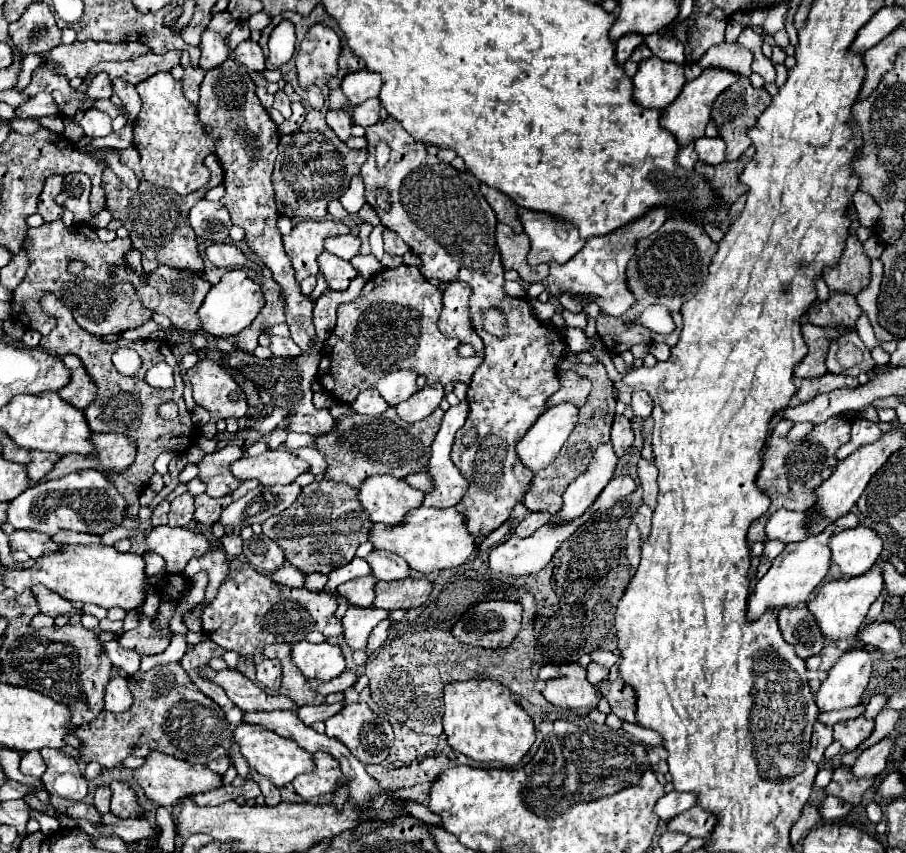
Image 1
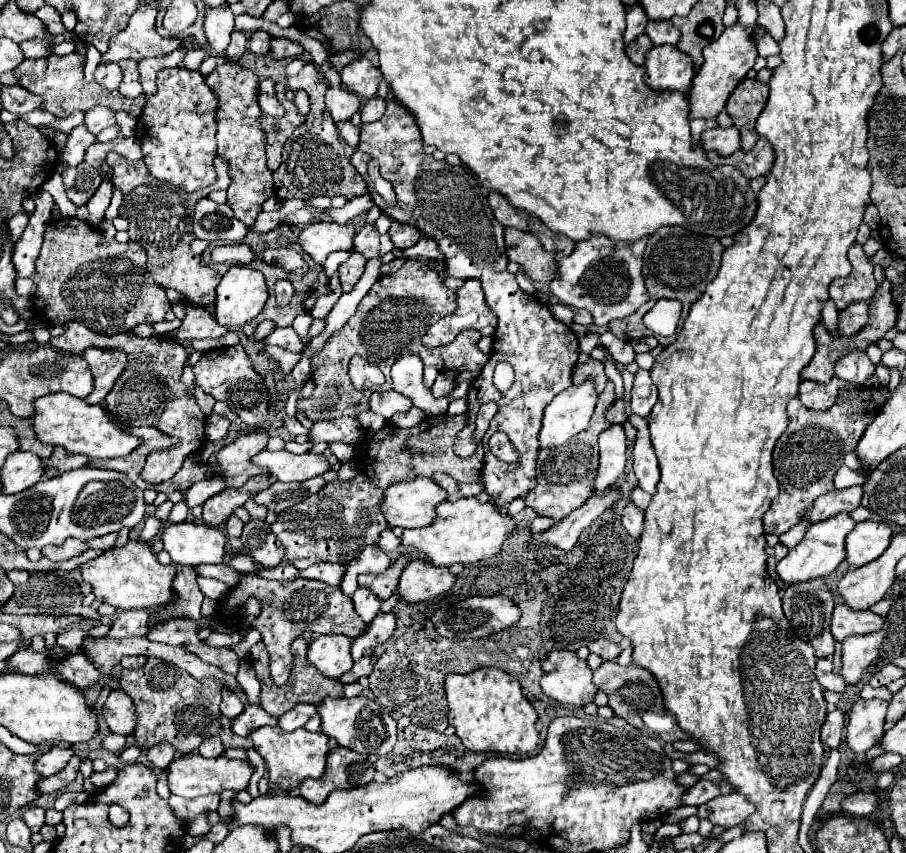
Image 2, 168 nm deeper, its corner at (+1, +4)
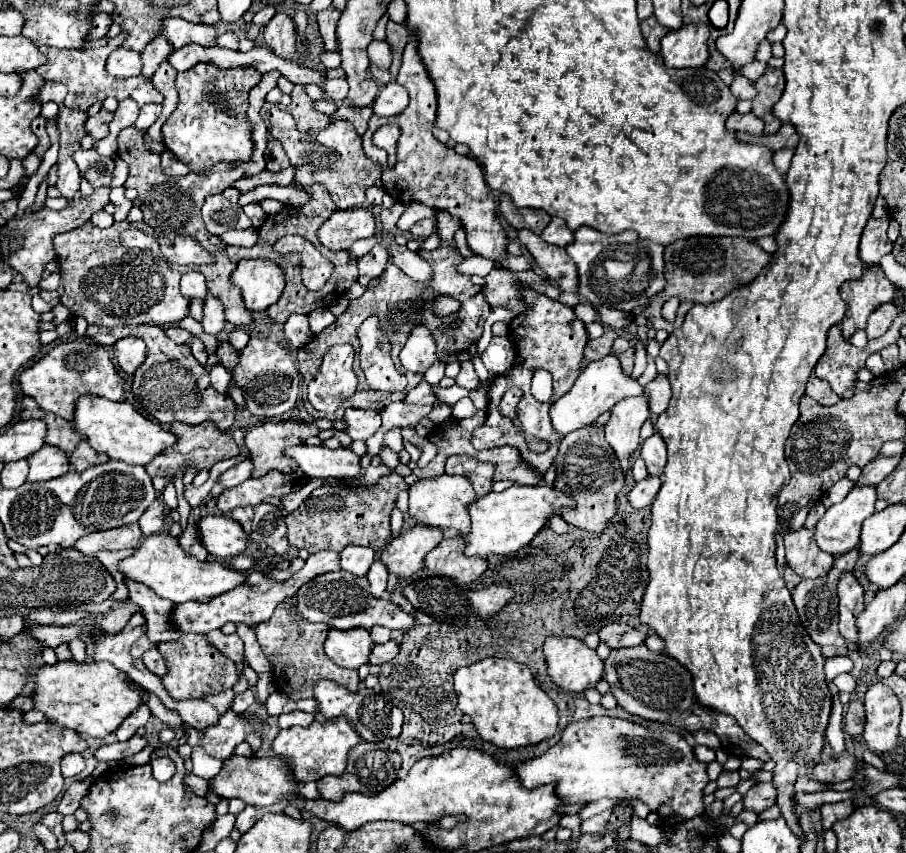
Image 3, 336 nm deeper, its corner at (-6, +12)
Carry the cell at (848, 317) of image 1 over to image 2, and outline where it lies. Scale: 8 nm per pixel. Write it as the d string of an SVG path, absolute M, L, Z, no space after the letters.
M854 302L844 312L840 312L840 334L854 336L868 324L868 302Z

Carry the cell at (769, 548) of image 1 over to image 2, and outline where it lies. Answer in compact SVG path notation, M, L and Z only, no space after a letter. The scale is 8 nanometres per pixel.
M802 520L800 524L796 524L794 528L790 528L786 534L780 536L780 542L788 548L794 548L802 538L804 538L804 532L810 528L810 522L808 520Z

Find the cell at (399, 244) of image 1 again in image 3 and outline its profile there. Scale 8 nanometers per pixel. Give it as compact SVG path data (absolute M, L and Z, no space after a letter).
M427 218L427 220L421 220L421 222L413 224L409 232L411 232L413 238L417 238L417 240L425 240L425 238L433 232L433 228L435 228L435 218Z

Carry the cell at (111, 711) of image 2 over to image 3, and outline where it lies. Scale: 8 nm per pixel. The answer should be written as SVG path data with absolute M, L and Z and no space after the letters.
M139 704L139 708L133 710L133 712L121 722L121 726L115 730L117 740L129 740L139 728L143 728L143 726L147 724L149 716L151 716L151 712L149 712L147 704Z

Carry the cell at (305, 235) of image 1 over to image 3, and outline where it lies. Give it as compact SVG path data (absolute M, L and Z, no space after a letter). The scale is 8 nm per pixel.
M365 208L335 210L317 230L317 240L329 250L347 250L355 240L375 234L375 216Z

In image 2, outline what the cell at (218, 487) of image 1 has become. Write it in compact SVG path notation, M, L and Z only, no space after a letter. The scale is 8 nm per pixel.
M252 432L252 434L236 438L232 444L224 446L216 454L220 472L224 472L226 486L242 488L248 482L248 478L256 474L266 474L264 468L252 464L252 456L262 452L266 444L268 444L268 434Z

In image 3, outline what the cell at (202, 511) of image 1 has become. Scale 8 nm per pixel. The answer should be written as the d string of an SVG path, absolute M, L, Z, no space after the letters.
M271 470L263 478L249 478L235 488L223 490L223 494L217 498L217 510L229 514L239 506L257 506L269 496L283 496L289 494L291 490L293 490L291 476Z

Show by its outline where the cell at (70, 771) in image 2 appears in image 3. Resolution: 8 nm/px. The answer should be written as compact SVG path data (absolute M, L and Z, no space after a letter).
M133 736L127 742L115 742L115 744L105 744L95 750L95 758L101 762L111 762L111 760L123 760L125 756L131 756L147 746L147 740L143 736Z

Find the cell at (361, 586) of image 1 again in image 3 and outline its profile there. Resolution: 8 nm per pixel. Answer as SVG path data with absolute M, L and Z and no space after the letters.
M413 526L409 532L393 538L381 554L387 572L397 578L411 578L423 568L423 558L443 540L443 532L431 526Z

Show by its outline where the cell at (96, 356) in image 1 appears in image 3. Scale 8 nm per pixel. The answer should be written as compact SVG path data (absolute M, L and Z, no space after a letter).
M143 324L143 326L117 326L117 328L99 328L89 326L87 334L101 346L109 346L123 336L139 336L147 344L147 358L145 364L137 368L131 382L131 394L139 402L139 412L147 418L157 420L159 424L183 422L183 424L203 424L211 420L217 430L227 432L233 426L235 416L235 402L213 390L209 384L209 372L193 358L191 348L187 344L175 344L163 328Z

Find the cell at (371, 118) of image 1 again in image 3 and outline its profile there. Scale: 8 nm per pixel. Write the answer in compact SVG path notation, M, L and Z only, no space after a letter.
M389 82L377 96L373 104L373 112L377 116L395 116L397 112L403 112L409 104L409 94L403 86L397 82Z

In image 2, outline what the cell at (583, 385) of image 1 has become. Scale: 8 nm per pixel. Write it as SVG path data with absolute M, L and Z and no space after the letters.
M588 358L588 362L584 364L578 364L574 368L574 374L572 374L572 380L574 384L582 384L586 378L594 378L596 382L596 390L602 392L606 388L606 372L604 372L604 362L602 360L594 360L594 358Z

